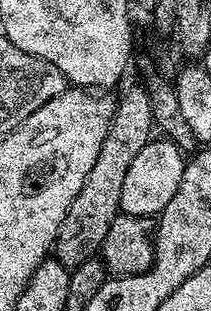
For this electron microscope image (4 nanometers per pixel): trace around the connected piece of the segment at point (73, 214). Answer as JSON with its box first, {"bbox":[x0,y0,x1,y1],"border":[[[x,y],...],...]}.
{"bbox":[52,85,155,268],"border":[[[141,85],[134,86],[122,99],[117,99],[110,131],[108,136],[104,136],[100,156],[96,156],[96,164],[92,164],[92,172],[88,172],[84,188],[80,188],[76,200],[72,200],[72,208],[68,208],[68,216],[64,216],[64,224],[60,224],[58,238],[52,247],[53,257],[60,264],[73,268],[84,264],[101,251],[104,236],[108,236],[112,220],[120,213],[120,187],[124,184],[128,167],[140,153],[140,148],[152,141],[155,130],[152,100],[145,88]]]}

